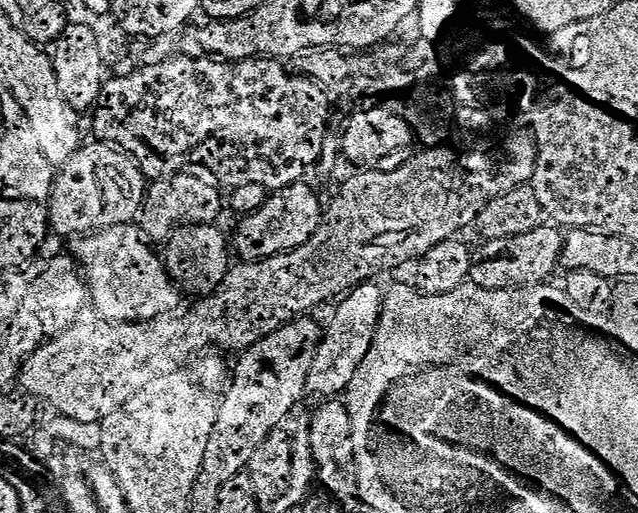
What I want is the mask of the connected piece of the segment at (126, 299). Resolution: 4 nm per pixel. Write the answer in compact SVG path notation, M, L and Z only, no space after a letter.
M137 224L114 225L110 229L99 229L93 233L79 235L73 238L69 245L69 252L84 274L89 300L102 317L108 318L109 321L151 321L179 308L179 286L175 285L166 270L165 260L154 250L157 248L144 239L144 234Z

